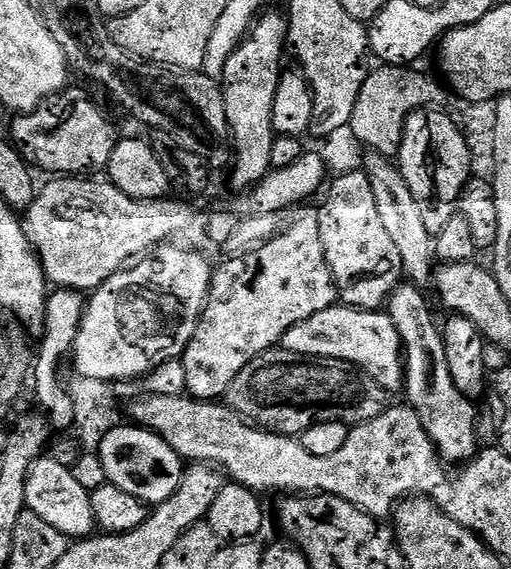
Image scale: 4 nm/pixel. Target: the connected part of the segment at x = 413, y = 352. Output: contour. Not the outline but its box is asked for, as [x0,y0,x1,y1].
[387,285,477,465]

